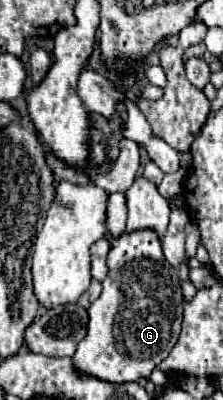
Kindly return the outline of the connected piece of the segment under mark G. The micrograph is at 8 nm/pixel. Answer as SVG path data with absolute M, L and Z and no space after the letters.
M154 229L118 235L108 253L108 275L102 281L102 293L88 309L88 335L78 343L76 369L112 383L148 379L152 369L176 345L182 325L182 303L178 269L164 259L160 235Z

